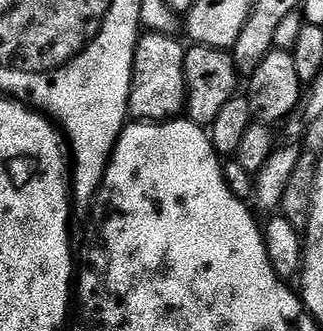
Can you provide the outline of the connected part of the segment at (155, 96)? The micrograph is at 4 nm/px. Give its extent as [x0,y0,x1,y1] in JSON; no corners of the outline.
[129,32,186,123]

